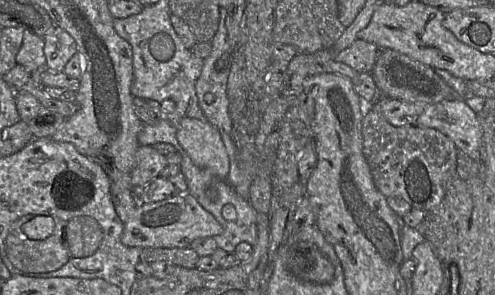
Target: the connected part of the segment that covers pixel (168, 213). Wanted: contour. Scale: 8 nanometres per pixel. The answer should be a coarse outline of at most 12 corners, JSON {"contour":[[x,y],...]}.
{"contour":[[190,193],[139,203],[121,242],[187,248],[220,235]]}

